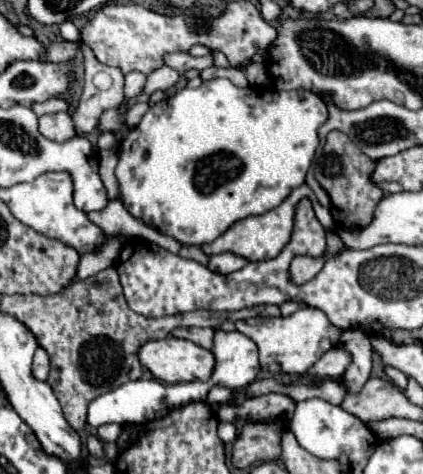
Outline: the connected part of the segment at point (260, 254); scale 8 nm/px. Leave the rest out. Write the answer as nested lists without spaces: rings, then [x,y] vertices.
[[[300,185],[298,189],[294,189],[290,193],[290,197],[276,209],[264,213],[264,215],[254,215],[254,217],[246,217],[246,219],[240,219],[236,221],[226,233],[222,233],[218,239],[214,239],[212,243],[204,243],[200,245],[200,249],[206,253],[206,255],[218,255],[218,253],[236,253],[240,257],[246,257],[248,261],[264,261],[264,259],[272,259],[280,253],[282,245],[286,245],[286,241],[290,239],[290,229],[292,229],[292,219],[294,219],[294,205],[302,199],[302,197],[308,197],[314,205],[314,211],[316,211],[316,217],[318,221],[326,227],[326,229],[334,229],[334,219],[330,215],[328,209],[324,209],[318,199],[314,197],[312,189],[308,185]]]

